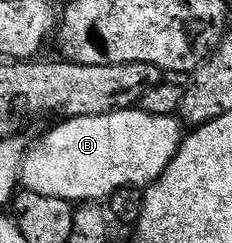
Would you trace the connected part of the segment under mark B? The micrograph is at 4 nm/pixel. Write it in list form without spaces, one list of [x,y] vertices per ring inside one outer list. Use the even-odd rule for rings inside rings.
[[[139,107],[116,109],[114,113],[94,117],[71,117],[60,123],[62,125],[55,126],[30,153],[28,150],[24,154],[19,181],[32,193],[51,195],[74,203],[108,199],[124,185],[152,185],[169,166],[183,140],[183,125],[176,116],[151,115]]]

